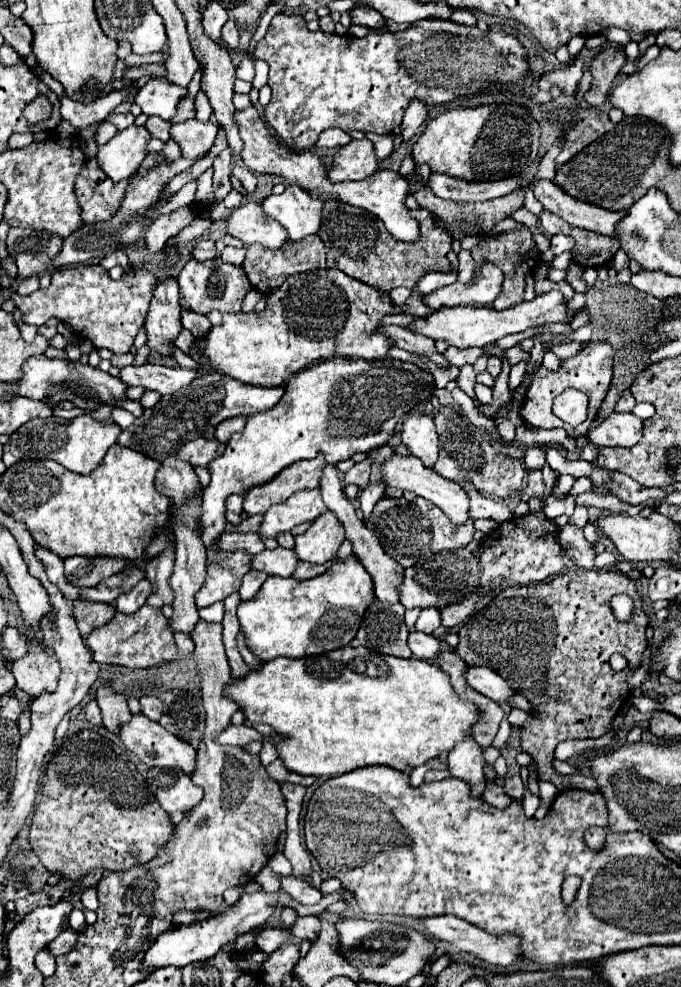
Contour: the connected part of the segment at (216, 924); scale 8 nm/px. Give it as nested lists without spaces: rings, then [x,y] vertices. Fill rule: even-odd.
[[[285,890],[279,892],[255,892],[255,894],[243,894],[241,900],[237,900],[233,906],[229,906],[225,912],[211,916],[209,920],[195,922],[189,926],[177,926],[173,932],[161,934],[153,946],[147,950],[143,958],[143,968],[163,968],[163,966],[187,966],[191,962],[205,962],[213,954],[217,954],[225,944],[231,944],[237,936],[259,930],[265,926],[265,920],[269,920],[279,906],[289,906],[293,908],[299,916],[319,915],[331,904],[345,900],[346,896],[342,893],[333,893],[324,896],[321,901],[315,905],[303,905],[297,902],[291,894]]]

